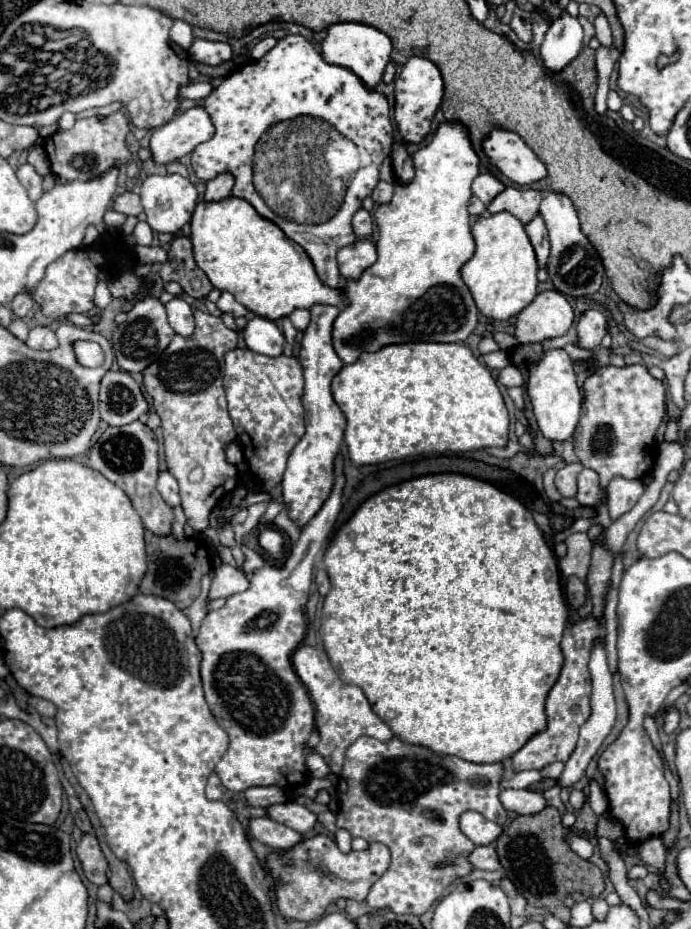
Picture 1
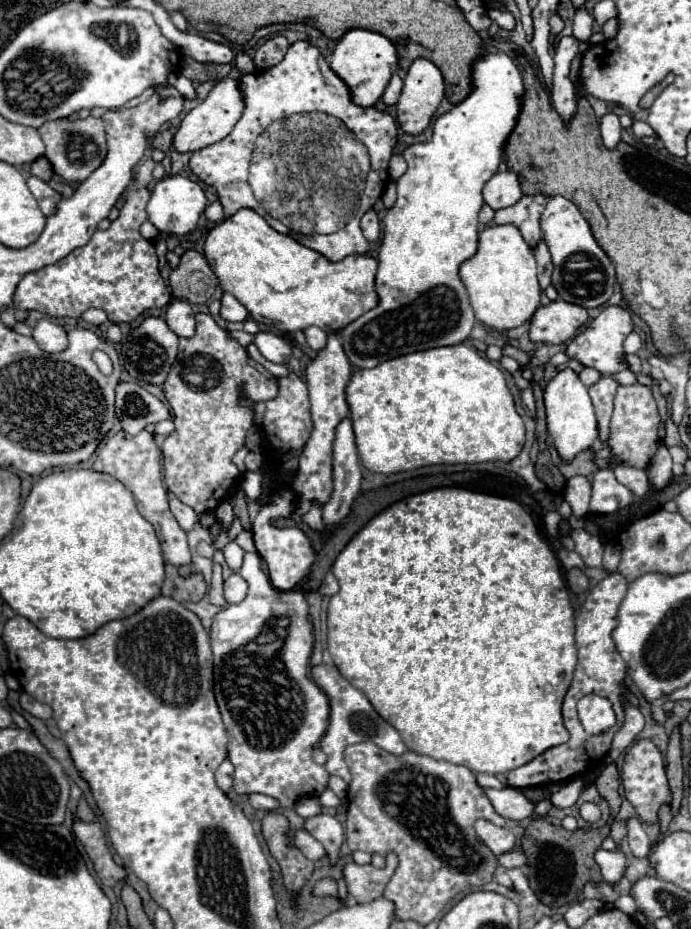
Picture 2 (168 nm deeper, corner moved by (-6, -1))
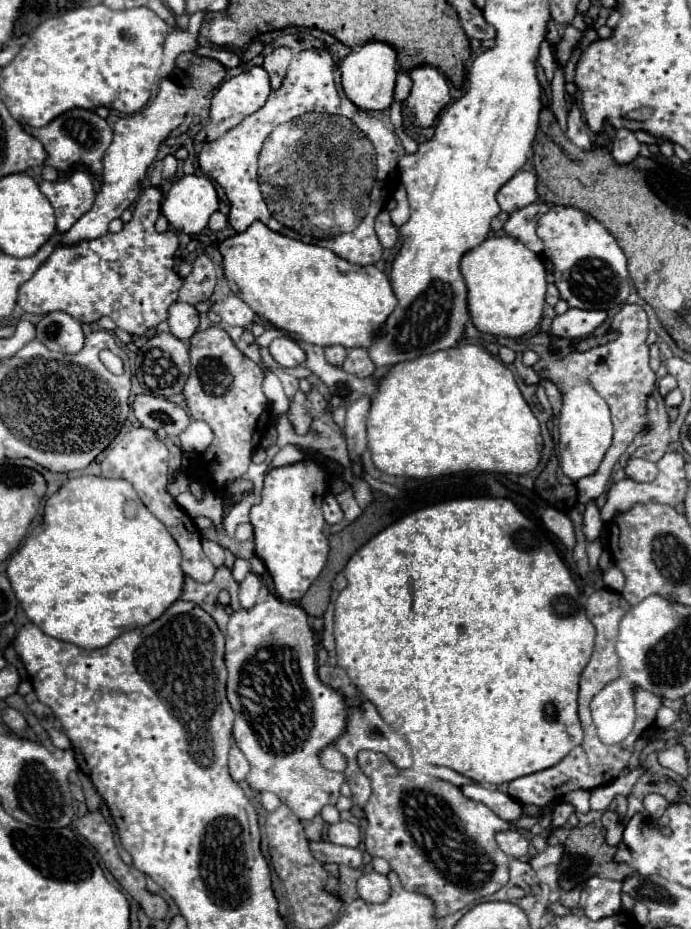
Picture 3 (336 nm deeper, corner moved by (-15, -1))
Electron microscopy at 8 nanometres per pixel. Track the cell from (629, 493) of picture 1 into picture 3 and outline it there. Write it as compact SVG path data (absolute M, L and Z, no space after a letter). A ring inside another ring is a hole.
M630 458L624 470L634 482L650 482L656 478L656 464L644 458Z

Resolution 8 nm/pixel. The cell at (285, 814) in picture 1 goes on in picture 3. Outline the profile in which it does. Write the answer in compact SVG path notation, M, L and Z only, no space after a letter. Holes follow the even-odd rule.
M340 820L340 822L328 826L328 840L338 846L356 848L360 844L360 830L352 822Z

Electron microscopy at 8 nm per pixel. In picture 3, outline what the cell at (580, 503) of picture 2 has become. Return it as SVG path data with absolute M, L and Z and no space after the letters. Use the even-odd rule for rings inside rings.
M594 500L588 502L586 512L584 512L584 524L582 524L582 532L588 540L594 540L600 536L600 528L602 528L602 518L600 518L600 510L596 506Z

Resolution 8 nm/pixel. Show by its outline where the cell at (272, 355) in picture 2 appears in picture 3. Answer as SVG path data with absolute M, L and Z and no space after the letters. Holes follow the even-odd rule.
M276 338L276 340L272 340L268 350L270 350L272 358L284 368L294 368L294 366L298 366L298 364L302 364L306 360L306 354L300 348L300 344L290 340L290 338Z

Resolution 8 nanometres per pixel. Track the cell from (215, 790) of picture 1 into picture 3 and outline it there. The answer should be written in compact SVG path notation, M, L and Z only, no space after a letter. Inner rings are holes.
M232 746L232 750L230 750L230 764L228 764L228 768L230 768L230 776L232 776L234 782L244 780L246 774L248 774L248 770L250 770L248 760L246 760L244 754L238 750L238 746Z

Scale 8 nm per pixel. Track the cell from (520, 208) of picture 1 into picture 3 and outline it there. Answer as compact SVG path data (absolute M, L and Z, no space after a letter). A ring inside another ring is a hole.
M544 202L528 204L528 206L524 206L524 208L520 208L520 210L510 214L508 222L504 224L504 232L508 236L520 240L534 254L546 256L546 246L544 246L544 242L536 234L536 224L538 224L540 216L544 216L548 210L550 210L550 206L544 204Z

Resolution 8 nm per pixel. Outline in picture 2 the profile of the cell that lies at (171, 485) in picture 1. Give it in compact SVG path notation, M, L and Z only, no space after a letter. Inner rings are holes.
M169 492L169 506L171 506L171 512L175 514L179 526L181 526L185 532L189 532L189 530L195 526L195 522L199 520L199 516L195 514L195 510L191 510L191 508L185 506L183 502L179 502L171 492Z

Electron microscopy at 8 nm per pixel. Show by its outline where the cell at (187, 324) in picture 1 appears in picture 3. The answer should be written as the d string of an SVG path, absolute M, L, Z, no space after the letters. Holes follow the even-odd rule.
M174 302L168 310L168 324L176 338L188 340L198 330L198 310L186 302Z

